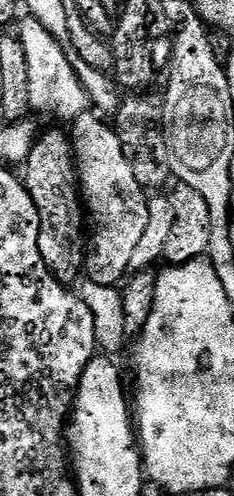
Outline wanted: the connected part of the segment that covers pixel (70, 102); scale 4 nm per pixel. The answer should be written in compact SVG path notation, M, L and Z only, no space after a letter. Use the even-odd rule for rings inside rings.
M28 16L22 17L19 39L22 42L23 51L27 58L28 79L30 81L30 104L34 111L41 114L50 114L53 118L69 118L76 120L90 109L91 103L79 80L73 66L69 63L69 54L56 42L39 24L39 20ZM22 21L22 22L21 22Z

